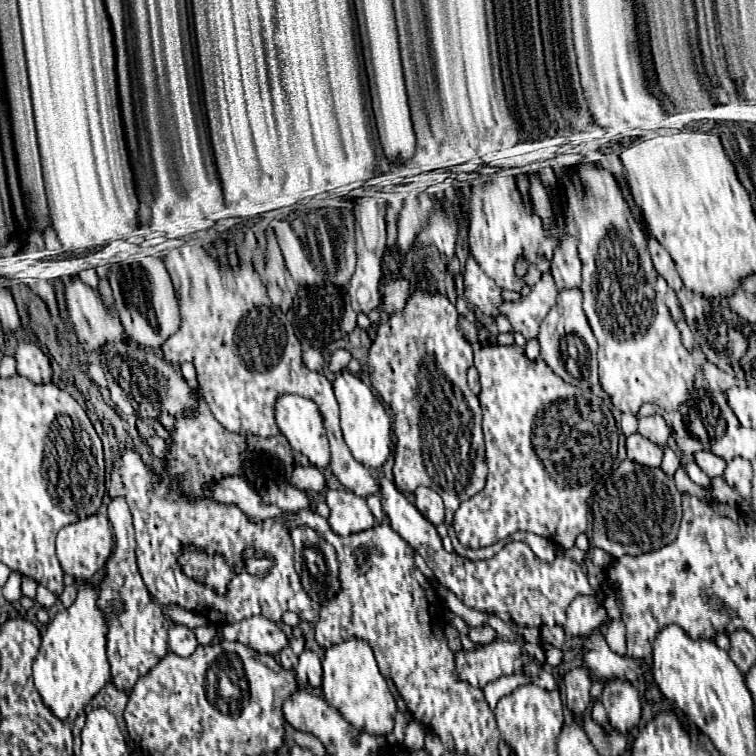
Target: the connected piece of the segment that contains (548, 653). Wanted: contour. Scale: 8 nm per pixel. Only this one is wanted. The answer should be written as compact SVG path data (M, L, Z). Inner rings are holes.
M541 644L543 646L543 652L545 652L545 658L551 666L559 666L561 660L563 660L563 652L551 644Z

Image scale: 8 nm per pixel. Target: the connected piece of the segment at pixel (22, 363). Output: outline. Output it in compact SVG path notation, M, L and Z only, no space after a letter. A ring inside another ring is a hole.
M19 342L15 350L17 372L33 384L47 384L53 378L49 356L34 342Z

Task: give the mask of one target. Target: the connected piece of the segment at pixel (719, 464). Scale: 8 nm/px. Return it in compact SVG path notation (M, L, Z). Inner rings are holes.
M697 452L695 454L695 462L699 464L699 468L709 476L709 478L715 478L715 476L721 476L723 470L725 470L725 460L715 456L713 452Z

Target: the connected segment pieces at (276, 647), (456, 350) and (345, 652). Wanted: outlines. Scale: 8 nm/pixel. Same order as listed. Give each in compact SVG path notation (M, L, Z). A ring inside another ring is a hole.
M251 616L233 624L226 624L222 628L222 634L224 639L251 646L261 654L277 654L285 646L289 646L283 630L263 616Z
M421 276L421 278L417 280L417 284L415 284L415 292L411 294L411 298L409 298L405 310L403 310L401 314L391 314L391 316L387 316L385 320L381 320L381 322L377 324L377 336L373 338L373 344L371 344L371 348L369 348L369 364L367 364L367 366L369 366L369 380L371 380L371 386L381 394L381 398L391 406L391 412L395 414L395 422L393 422L393 426L395 426L395 438L397 438L397 440L395 440L395 466L393 466L395 486L397 486L401 492L405 492L405 490L413 492L417 486L423 484L423 486L435 490L437 494L441 494L441 498L443 498L443 502L445 502L445 526L449 528L449 538L453 540L455 552L457 552L459 556L465 556L465 558L471 558L471 560L481 560L481 558L489 558L489 556L493 556L495 552L499 552L511 538L508 537L507 541L500 541L488 547L471 550L471 548L461 546L459 540L457 540L457 536L455 536L455 532L453 532L453 514L455 514L455 510L459 508L459 504L461 504L465 498L471 498L471 496L475 496L479 490L483 490L483 486L485 486L485 476L487 476L487 464L485 464L485 446L483 446L483 432L481 432L481 408L479 408L479 398L477 398L477 396L471 392L471 388L467 386L467 370L469 370L469 366L473 364L471 344L465 340L465 336L463 336L463 332L461 332L461 328L459 328L459 320L457 320L459 314L457 314L457 310L455 310L455 304L451 304L449 298L447 298L445 294L429 292L429 290L427 290L427 282L429 282L427 276Z
M347 640L325 650L323 656L323 696L339 712L357 712L359 728L367 734L387 736L393 730L393 718L397 714L395 700L387 688L385 678L381 676L373 650L363 640ZM339 668L339 670L333 670ZM329 682L355 682L355 684L329 684Z

